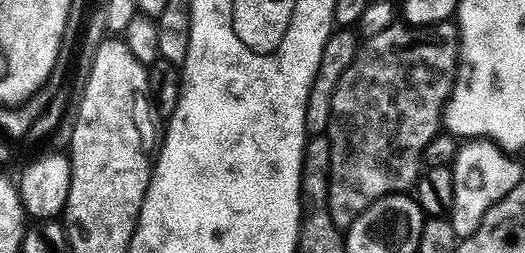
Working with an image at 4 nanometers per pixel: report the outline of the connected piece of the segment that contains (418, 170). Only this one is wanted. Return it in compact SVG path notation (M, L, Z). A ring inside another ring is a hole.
M394 22L358 47L357 57L339 78L339 86L335 86L327 129L329 213L338 228L348 230L376 200L408 193L416 185L423 171L425 147L442 131L445 103L453 94L460 58L459 29L453 22L422 28Z

